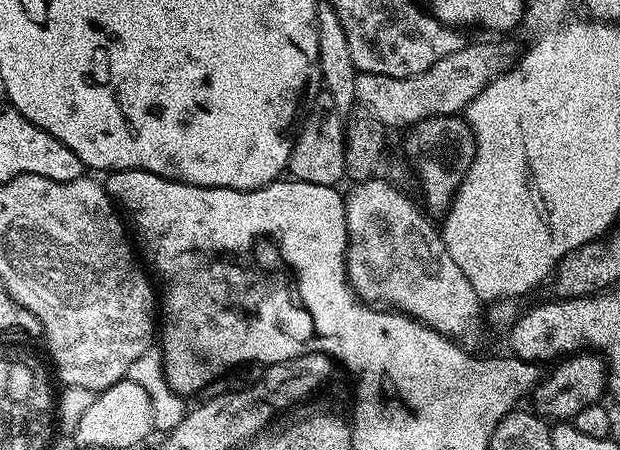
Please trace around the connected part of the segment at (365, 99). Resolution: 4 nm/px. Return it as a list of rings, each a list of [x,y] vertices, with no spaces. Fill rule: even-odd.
[[[467,42],[456,54],[448,54],[448,58],[440,58],[436,66],[428,66],[424,74],[416,74],[408,78],[388,78],[384,74],[359,72],[356,78],[356,101],[361,107],[368,109],[387,129],[409,129],[422,120],[433,116],[454,116],[461,113],[469,104],[474,103],[477,96],[490,86],[490,81],[497,80],[503,72],[511,67],[510,52],[502,44],[474,44]]]

